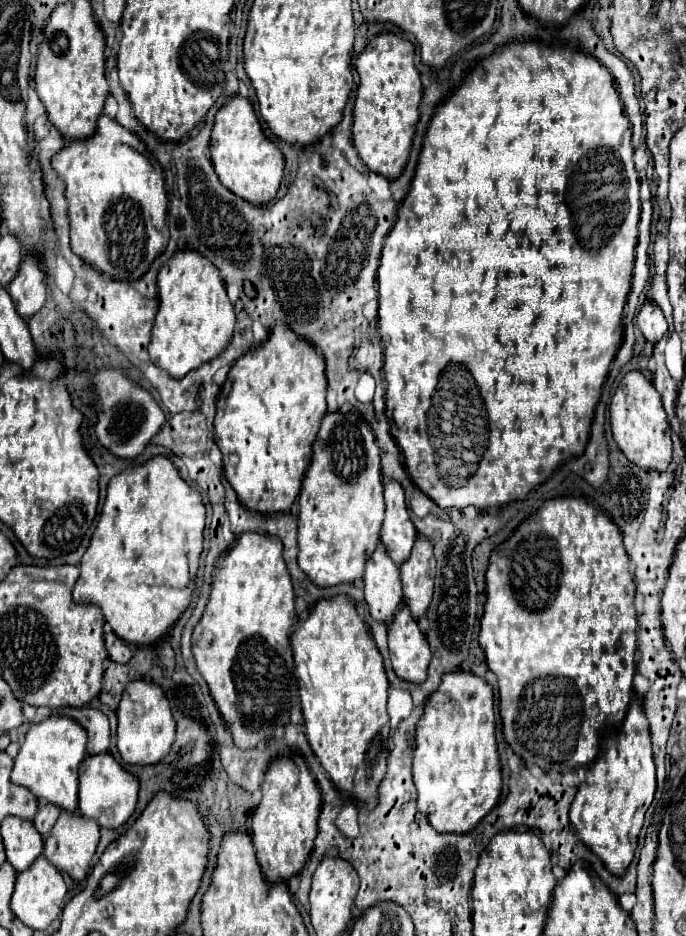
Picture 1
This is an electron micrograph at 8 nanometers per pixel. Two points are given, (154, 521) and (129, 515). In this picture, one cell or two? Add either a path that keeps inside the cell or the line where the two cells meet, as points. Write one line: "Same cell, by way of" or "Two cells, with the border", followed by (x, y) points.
Same cell, by way of (141, 519)

